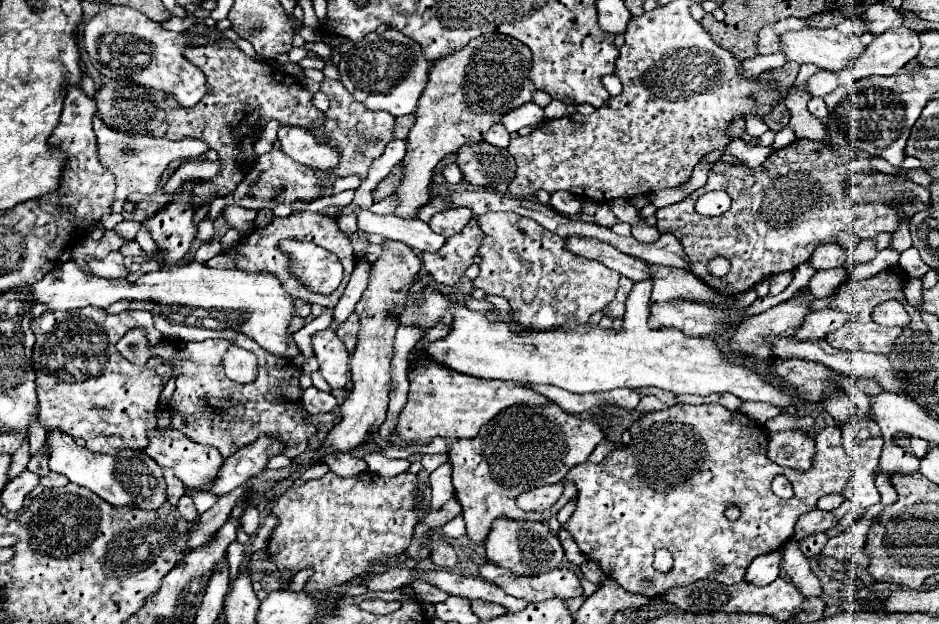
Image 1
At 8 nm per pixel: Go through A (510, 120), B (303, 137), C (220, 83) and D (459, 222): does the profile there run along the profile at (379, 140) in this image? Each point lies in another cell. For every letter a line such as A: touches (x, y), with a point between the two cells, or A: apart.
A: apart
B: touches (330, 145)
C: touches (318, 125)
D: apart

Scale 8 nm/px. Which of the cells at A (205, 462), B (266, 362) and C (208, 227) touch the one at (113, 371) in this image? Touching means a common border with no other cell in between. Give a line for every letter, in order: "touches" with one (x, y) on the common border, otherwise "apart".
A: touches (148, 436)
B: touches (146, 337)
C: apart

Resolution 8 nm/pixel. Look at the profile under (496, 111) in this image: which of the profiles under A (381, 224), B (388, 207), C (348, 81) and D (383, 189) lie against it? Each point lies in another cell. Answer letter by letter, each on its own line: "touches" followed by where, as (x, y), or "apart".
A: touches (403, 217)
B: touches (397, 204)
C: touches (424, 88)
D: touches (402, 178)

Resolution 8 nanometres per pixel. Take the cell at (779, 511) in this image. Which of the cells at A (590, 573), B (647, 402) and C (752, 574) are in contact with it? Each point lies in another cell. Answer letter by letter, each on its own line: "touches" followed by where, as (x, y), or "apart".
A: touches (598, 565)
B: touches (653, 411)
C: touches (756, 557)

